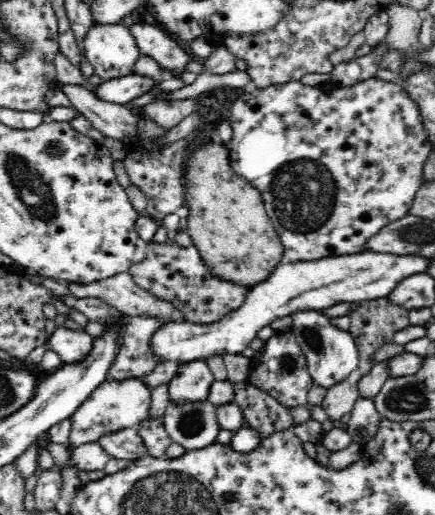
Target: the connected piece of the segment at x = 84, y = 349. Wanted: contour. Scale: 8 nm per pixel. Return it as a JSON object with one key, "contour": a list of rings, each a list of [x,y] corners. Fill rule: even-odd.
{"contour":[[[67,324],[55,327],[55,331],[47,339],[46,347],[59,354],[64,363],[79,363],[91,353],[93,339],[84,329]]]}

